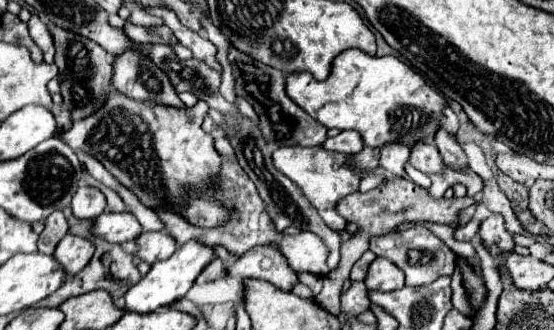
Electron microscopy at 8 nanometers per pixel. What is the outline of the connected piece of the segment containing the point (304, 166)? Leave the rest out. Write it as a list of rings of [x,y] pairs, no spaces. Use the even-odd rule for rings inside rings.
[[[278,147],[274,151],[276,169],[288,175],[304,191],[306,199],[316,207],[322,221],[336,233],[346,229],[346,221],[338,215],[336,203],[348,193],[356,193],[360,185],[360,175],[356,175],[356,171],[348,171],[348,167],[344,167],[344,159],[346,155],[326,151],[324,147]]]

